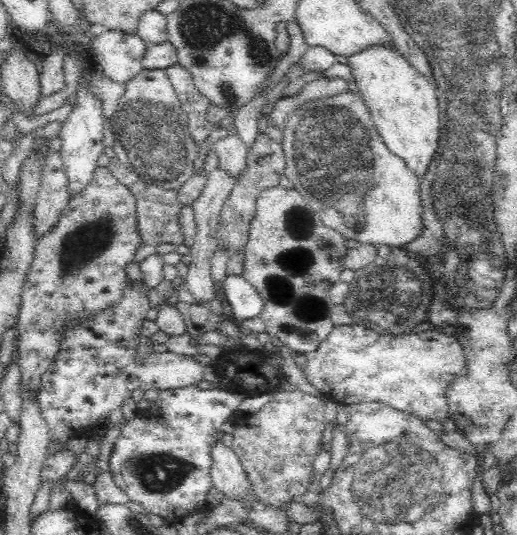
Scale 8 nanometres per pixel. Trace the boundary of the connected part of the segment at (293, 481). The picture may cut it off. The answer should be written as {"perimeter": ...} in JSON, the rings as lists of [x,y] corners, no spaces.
{"perimeter":[[[297,389],[291,393],[281,390],[257,415],[237,421],[237,425],[251,429],[247,435],[233,435],[232,449],[237,451],[255,496],[263,504],[279,509],[297,495],[303,498],[311,481],[311,461],[328,437],[323,401]]]}

